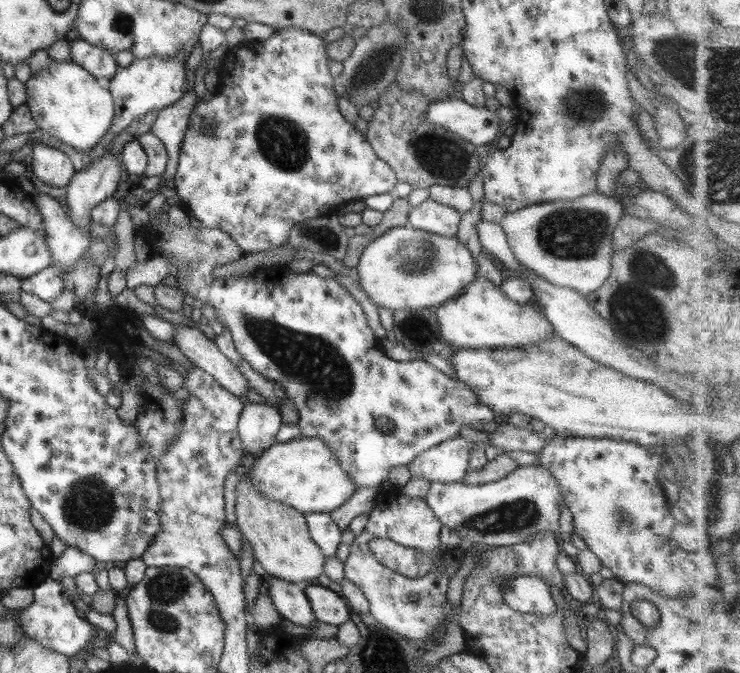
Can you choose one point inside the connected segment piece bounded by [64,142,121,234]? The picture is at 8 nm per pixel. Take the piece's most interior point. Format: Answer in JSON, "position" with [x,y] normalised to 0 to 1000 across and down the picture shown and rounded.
{"position":[119,278]}

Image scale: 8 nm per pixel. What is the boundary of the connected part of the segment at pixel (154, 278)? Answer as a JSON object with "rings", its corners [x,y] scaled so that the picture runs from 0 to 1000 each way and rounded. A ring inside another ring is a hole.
{"rings":[[[208,379],[199,389],[182,389],[182,394],[169,406],[169,428],[180,429],[189,422],[208,426],[223,410],[231,410],[232,401],[232,383],[218,379]]]}

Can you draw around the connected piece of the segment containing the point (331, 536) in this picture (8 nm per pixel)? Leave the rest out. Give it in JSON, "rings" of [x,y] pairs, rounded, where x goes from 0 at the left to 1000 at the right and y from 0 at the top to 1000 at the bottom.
{"rings":[[[422,762],[411,767],[420,802],[432,814],[438,829],[453,826],[459,807],[459,785],[442,762]]]}

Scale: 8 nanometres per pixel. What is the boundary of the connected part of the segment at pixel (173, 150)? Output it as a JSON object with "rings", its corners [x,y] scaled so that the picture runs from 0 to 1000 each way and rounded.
{"rings":[[[254,129],[245,146],[214,163],[209,180],[203,187],[203,198],[220,212],[227,232],[218,273],[236,259],[243,217],[264,150],[264,138]]]}

